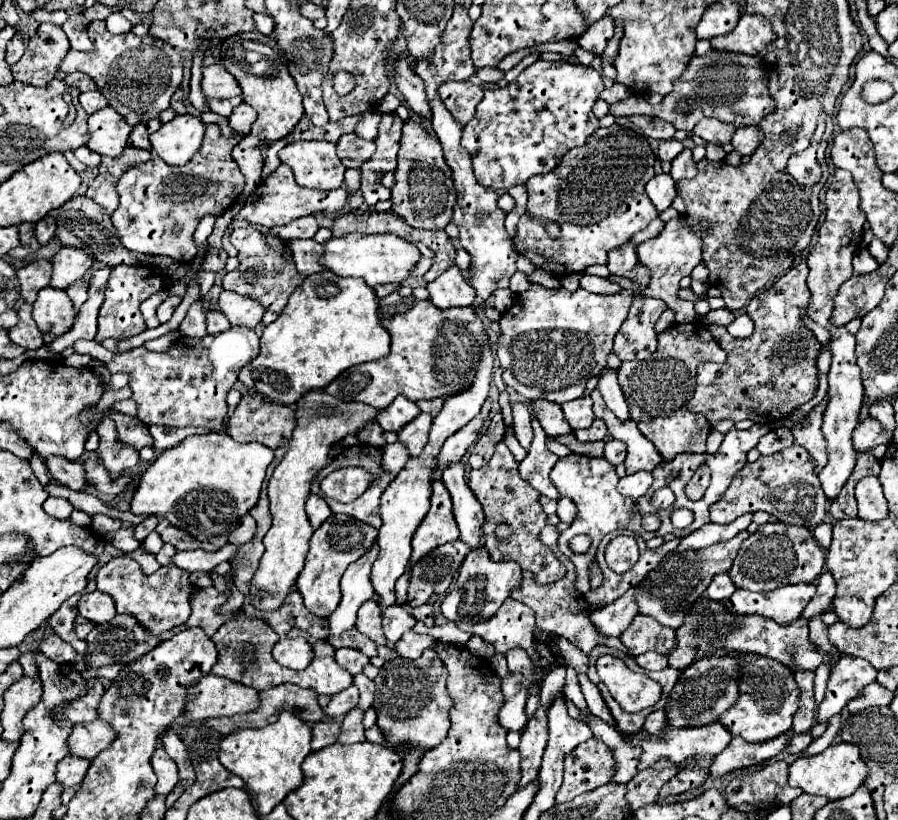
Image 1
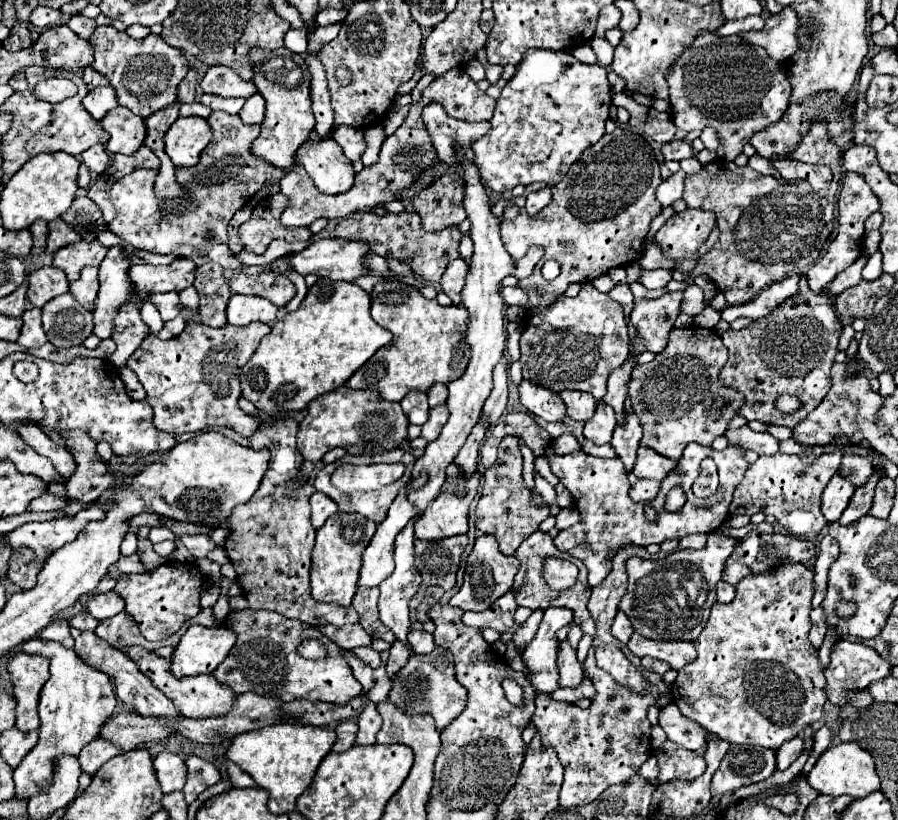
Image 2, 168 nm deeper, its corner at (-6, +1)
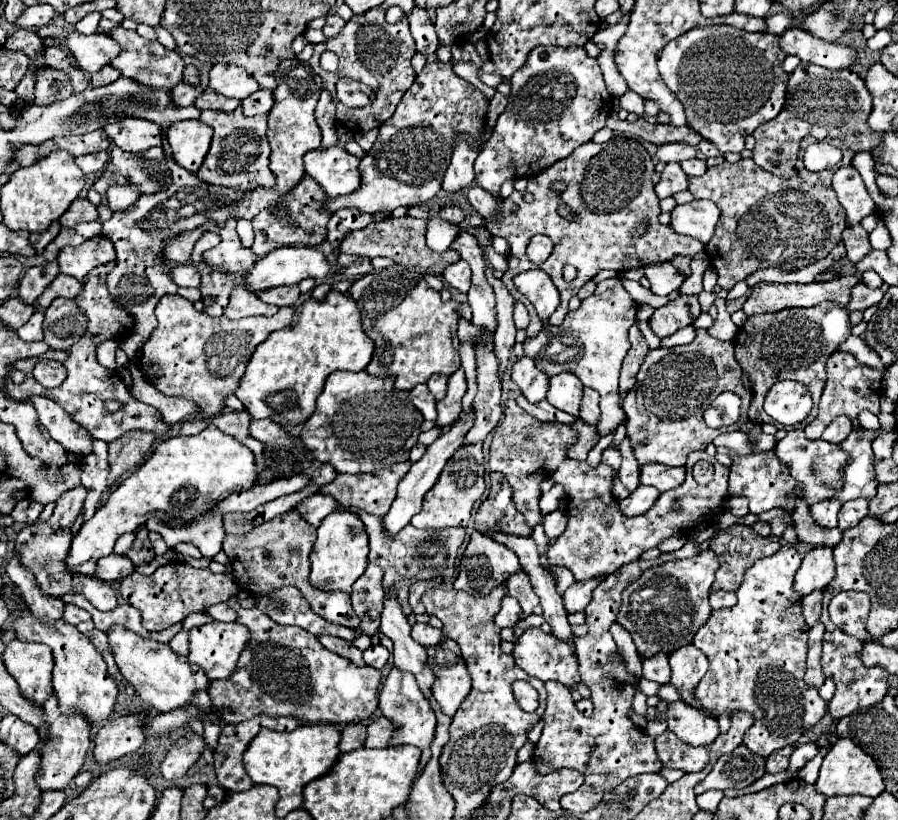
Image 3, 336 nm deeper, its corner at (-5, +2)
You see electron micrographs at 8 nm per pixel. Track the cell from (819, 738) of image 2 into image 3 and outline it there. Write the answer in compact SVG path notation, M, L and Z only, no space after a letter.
M820 747L820 749L818 749L818 755L800 769L798 775L800 775L806 783L816 783L816 779L818 779L818 769L820 769L820 763L822 763L822 759L826 757L826 753L828 753L828 749L826 749L826 747Z

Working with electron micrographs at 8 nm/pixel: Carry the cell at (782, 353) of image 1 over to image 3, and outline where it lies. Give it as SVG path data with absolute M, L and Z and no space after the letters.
M824 301L808 309L792 307L792 309L782 309L778 313L748 317L736 335L734 349L736 349L736 361L740 363L742 371L750 377L754 389L754 399L748 409L750 421L774 425L774 419L766 415L762 403L768 389L782 379L800 381L804 387L810 389L810 395L814 399L814 409L812 409L812 419L814 419L826 383L826 361L834 351L838 351L838 347L848 339L848 335L850 335L848 311L836 301Z

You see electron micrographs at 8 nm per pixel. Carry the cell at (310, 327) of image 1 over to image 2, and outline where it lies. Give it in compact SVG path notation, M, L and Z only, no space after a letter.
M319 280L309 288L305 300L295 312L285 314L279 322L273 324L271 334L261 340L261 346L255 350L255 356L241 370L241 388L243 398L255 404L255 408L267 416L277 416L285 412L301 412L307 404L325 394L327 390L335 390L343 386L355 372L361 368L381 346L391 342L391 332L383 330L369 314L371 300L365 290L361 290L355 282L333 282Z

